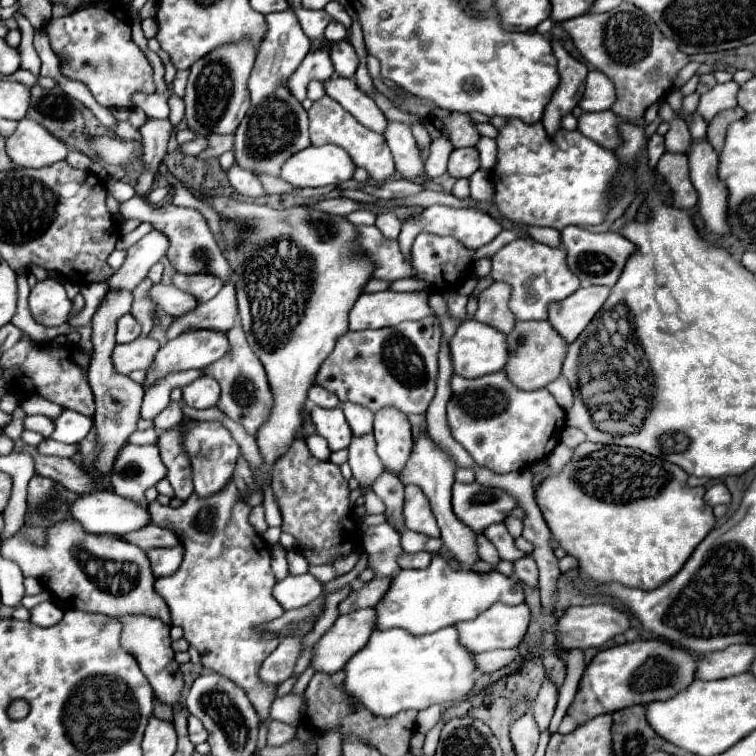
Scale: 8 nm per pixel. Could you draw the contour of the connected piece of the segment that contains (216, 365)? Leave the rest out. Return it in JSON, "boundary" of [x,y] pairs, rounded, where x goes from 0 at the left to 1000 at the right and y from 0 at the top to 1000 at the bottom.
{"boundary":[[[312,430],[307,435],[299,438],[302,451],[304,451],[304,464],[291,472],[288,478],[283,478],[280,483],[275,483],[270,488],[270,496],[280,496],[288,507],[291,507],[291,528],[286,533],[286,538],[291,544],[296,544],[302,552],[307,552],[310,557],[317,557],[323,562],[323,567],[331,575],[339,575],[339,567],[347,562],[347,557],[352,557],[357,541],[360,541],[360,520],[354,515],[354,504],[352,504],[352,493],[349,485],[344,480],[344,475],[339,472],[339,467],[331,462],[325,443],[320,438],[320,430]]]}

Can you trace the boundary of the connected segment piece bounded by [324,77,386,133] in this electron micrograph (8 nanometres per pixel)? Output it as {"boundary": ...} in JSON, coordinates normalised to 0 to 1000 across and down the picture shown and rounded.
{"boundary":[[[439,102],[429,107],[429,120],[439,131],[444,131],[458,147],[463,147],[479,165],[497,176],[508,176],[511,171],[511,155],[508,149],[497,142],[497,136],[481,126],[468,104],[455,104],[455,102]]]}

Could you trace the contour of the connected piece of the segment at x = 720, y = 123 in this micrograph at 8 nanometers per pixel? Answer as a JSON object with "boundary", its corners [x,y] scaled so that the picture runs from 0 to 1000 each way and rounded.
{"boundary":[[[971,142],[971,144],[963,144],[963,147],[950,149],[950,152],[939,160],[939,165],[937,165],[937,187],[942,187],[947,202],[952,202],[952,197],[958,194],[958,181],[960,181],[963,165],[966,165],[968,160],[984,155],[984,152],[987,152],[984,144]]]}

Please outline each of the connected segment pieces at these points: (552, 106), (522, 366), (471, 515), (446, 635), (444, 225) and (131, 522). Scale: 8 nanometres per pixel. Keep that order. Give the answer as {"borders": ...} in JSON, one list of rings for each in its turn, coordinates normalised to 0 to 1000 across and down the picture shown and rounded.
{"borders":[[[[730,52],[730,65],[733,65],[733,73],[738,78],[738,99],[741,99],[741,110],[735,115],[735,123],[730,126],[728,136],[722,139],[720,144],[720,152],[717,152],[717,163],[720,163],[720,171],[725,173],[725,179],[733,179],[738,171],[741,171],[741,157],[754,149],[770,123],[772,123],[772,110],[775,110],[775,86],[767,83],[765,78],[759,78],[738,52]]],[[[685,425],[680,438],[672,443],[675,475],[669,483],[669,493],[675,504],[693,517],[722,512],[725,507],[741,499],[749,459],[751,454],[738,443],[738,438],[725,425]]],[[[601,639],[598,673],[603,684],[627,705],[638,705],[646,694],[661,692],[683,671],[683,663],[664,647],[640,644],[632,639]]],[[[601,829],[571,840],[545,840],[537,832],[495,835],[487,853],[460,874],[455,888],[455,911],[505,948],[534,938],[558,940],[577,930],[595,933],[614,925],[632,898],[627,864],[608,851]]],[[[571,271],[566,276],[558,279],[558,284],[550,290],[550,292],[540,292],[532,298],[532,306],[529,306],[529,313],[526,313],[526,324],[529,324],[529,332],[537,343],[542,343],[542,327],[545,327],[545,319],[550,316],[550,311],[556,306],[571,306],[577,311],[598,311],[603,313],[608,321],[614,321],[616,327],[622,329],[632,329],[643,321],[648,321],[661,306],[664,306],[664,298],[651,290],[646,282],[630,276],[630,274],[614,274],[614,276],[601,276],[601,274],[590,274],[590,271]]],[[[135,647],[116,655],[103,655],[93,668],[93,684],[116,705],[172,705],[196,694],[196,673]]]]}

